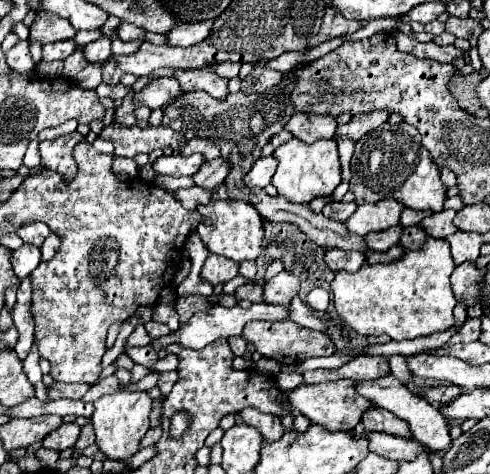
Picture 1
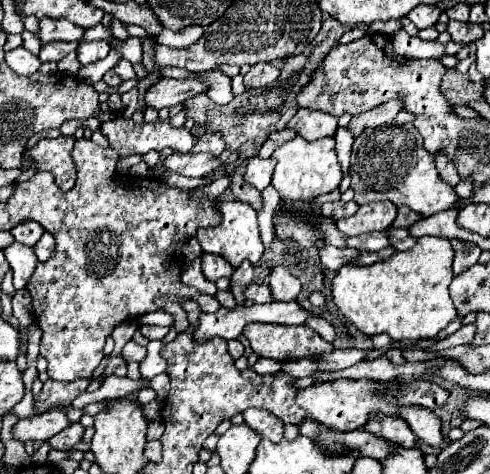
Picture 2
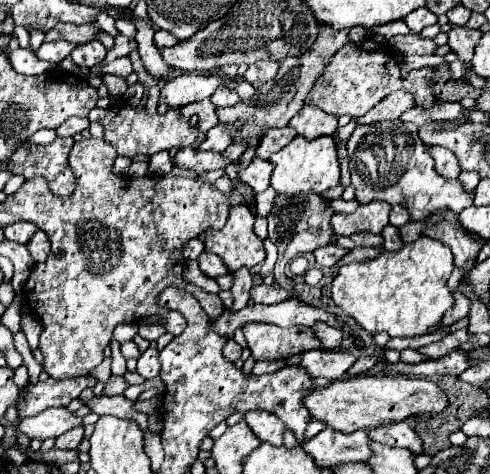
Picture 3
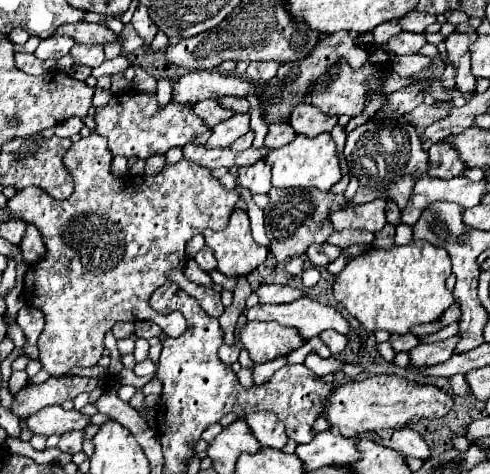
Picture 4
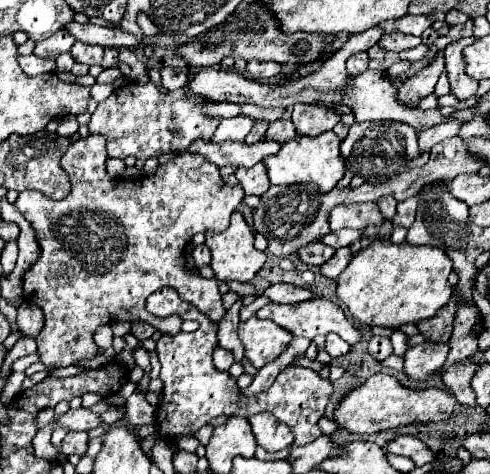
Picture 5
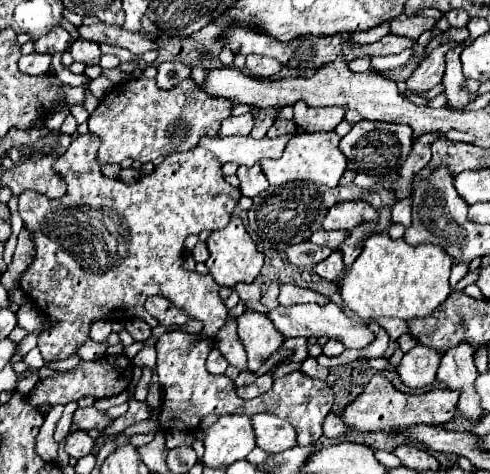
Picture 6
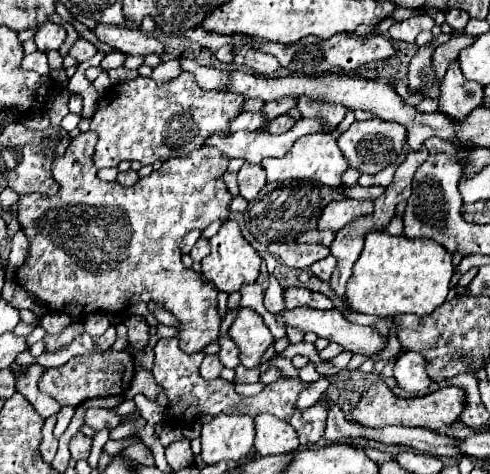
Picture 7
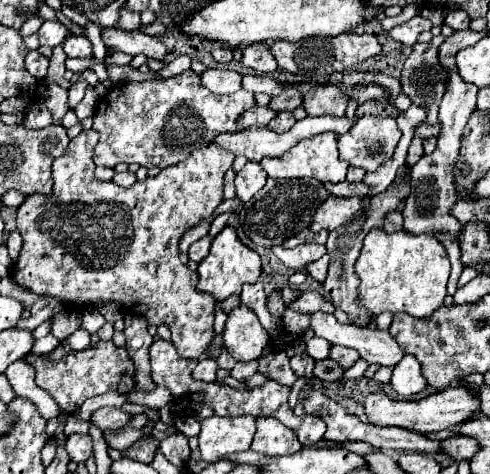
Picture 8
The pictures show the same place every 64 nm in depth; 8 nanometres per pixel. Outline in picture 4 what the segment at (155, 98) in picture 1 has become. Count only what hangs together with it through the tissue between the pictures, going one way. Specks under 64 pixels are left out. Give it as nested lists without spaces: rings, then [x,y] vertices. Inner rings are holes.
[[[190,72],[180,76],[172,86],[172,102],[178,104],[194,104],[206,98],[218,98],[222,94],[246,96],[260,94],[260,90],[238,76],[220,72]]]

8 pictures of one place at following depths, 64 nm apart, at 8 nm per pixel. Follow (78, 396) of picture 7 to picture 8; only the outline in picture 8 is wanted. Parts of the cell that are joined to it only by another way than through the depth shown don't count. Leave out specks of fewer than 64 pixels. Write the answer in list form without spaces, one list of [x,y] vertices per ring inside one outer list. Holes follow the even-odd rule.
[[[98,342],[98,346],[88,346],[82,352],[68,354],[62,362],[52,364],[46,362],[42,356],[28,354],[26,362],[36,368],[36,384],[46,390],[64,412],[76,412],[88,398],[106,394],[106,392],[120,392],[128,394],[134,388],[134,364],[126,352],[126,348],[116,348],[114,342]]]

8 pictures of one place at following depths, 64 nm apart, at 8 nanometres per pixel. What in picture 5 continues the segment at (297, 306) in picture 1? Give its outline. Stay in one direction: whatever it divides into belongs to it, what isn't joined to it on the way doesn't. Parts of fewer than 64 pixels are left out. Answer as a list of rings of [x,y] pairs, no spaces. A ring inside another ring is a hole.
[[[328,334],[328,336],[326,336],[326,352],[328,352],[332,358],[342,356],[342,354],[346,354],[348,350],[350,350],[348,342],[344,342],[338,334]]]

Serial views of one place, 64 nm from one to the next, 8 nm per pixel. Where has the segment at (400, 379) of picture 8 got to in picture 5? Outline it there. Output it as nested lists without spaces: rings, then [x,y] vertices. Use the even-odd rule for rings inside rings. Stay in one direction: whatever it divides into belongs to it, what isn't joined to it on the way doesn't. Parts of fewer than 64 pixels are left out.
[[[426,342],[426,344],[420,344],[420,346],[412,346],[404,354],[404,358],[406,358],[404,370],[410,378],[424,380],[432,372],[436,372],[438,368],[444,366],[448,352],[450,352],[448,342],[440,342],[440,344],[438,342]]]

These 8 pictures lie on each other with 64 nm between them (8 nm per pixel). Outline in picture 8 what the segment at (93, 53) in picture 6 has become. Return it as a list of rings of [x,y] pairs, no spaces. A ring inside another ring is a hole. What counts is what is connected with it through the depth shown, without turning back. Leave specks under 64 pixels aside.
[[[72,36],[64,42],[64,52],[70,58],[90,58],[92,56],[92,44],[88,38]]]

